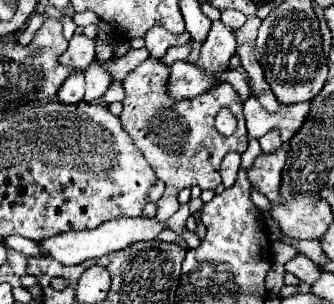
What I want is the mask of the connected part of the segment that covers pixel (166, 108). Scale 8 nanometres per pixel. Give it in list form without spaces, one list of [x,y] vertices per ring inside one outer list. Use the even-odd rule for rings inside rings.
[[[148,58],[136,70],[124,78],[124,110],[120,114],[122,128],[132,136],[134,144],[144,152],[146,160],[154,168],[158,180],[166,184],[162,198],[158,200],[156,218],[160,222],[168,220],[178,208],[178,192],[182,188],[200,186],[202,190],[214,190],[220,184],[220,162],[228,152],[246,152],[248,134],[242,116],[242,102],[230,84],[220,84],[214,90],[200,94],[192,100],[174,102],[168,92],[164,92],[164,80],[168,80],[168,66],[156,58]],[[222,106],[230,106],[238,120],[238,128],[232,136],[222,136],[214,128],[214,118]]]

